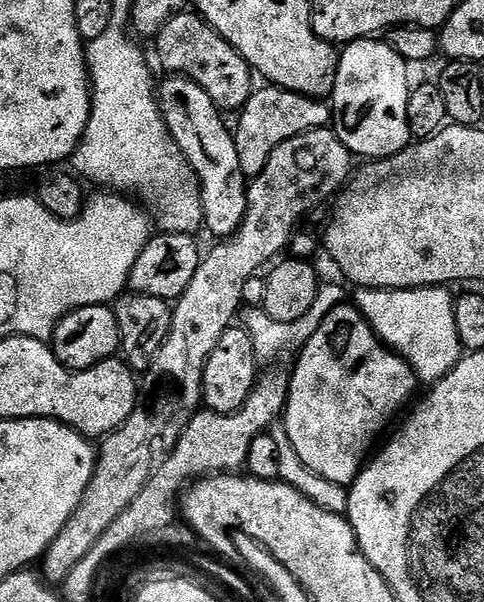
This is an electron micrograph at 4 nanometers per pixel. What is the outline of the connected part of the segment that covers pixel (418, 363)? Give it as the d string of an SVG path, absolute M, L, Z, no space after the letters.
M422 286L416 290L359 288L354 291L353 302L376 336L415 369L416 379L420 383L434 384L443 379L465 354L457 336L455 298L449 291L441 286Z

